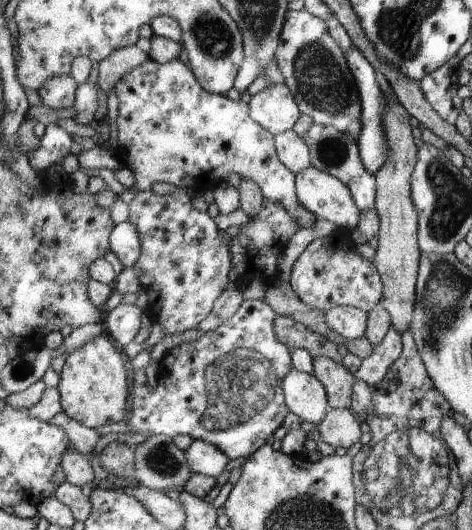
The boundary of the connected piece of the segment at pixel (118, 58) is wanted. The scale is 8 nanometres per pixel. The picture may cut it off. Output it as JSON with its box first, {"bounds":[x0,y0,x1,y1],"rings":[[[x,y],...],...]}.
{"bounds":[98,44,149,95],"rings":[[[137,44],[113,51],[108,58],[104,58],[99,62],[98,87],[103,89],[108,95],[108,91],[114,88],[125,74],[137,69],[148,58],[149,54],[142,51],[142,48],[139,48]]]}

